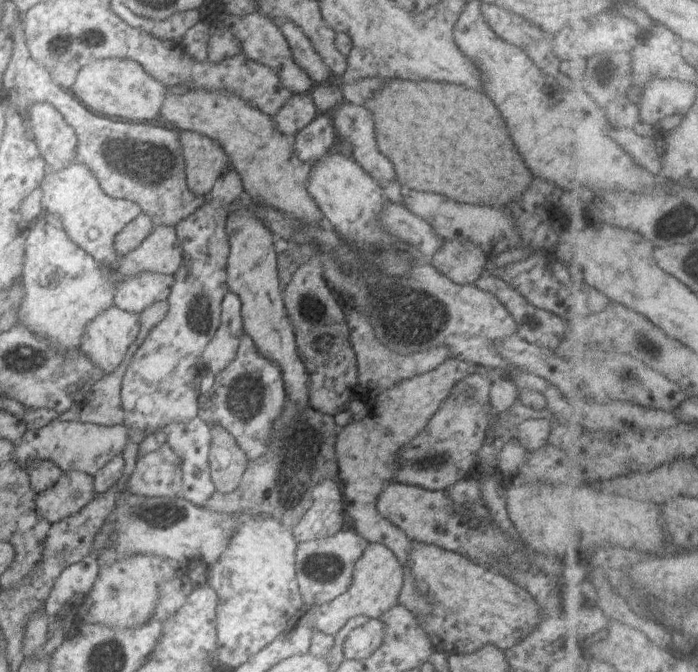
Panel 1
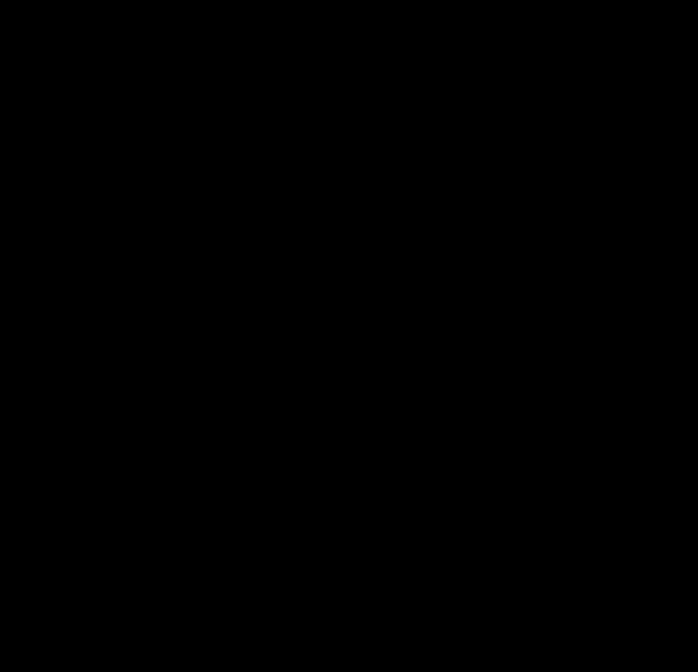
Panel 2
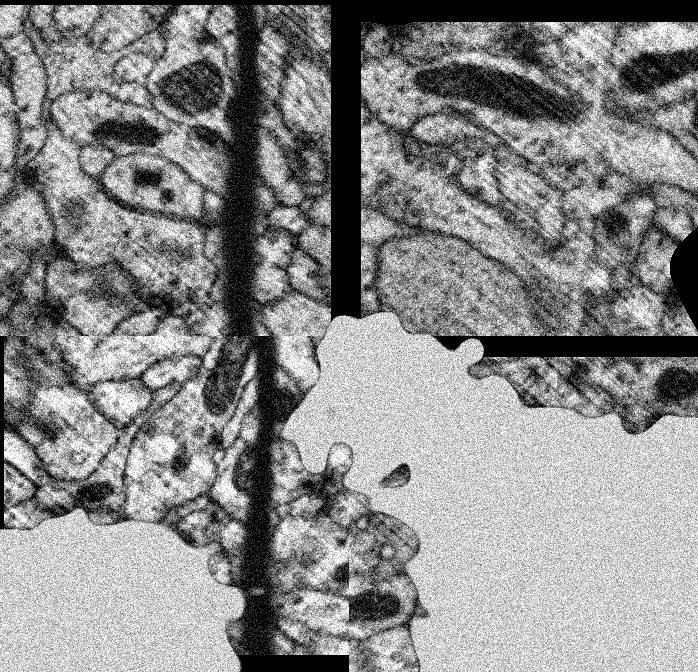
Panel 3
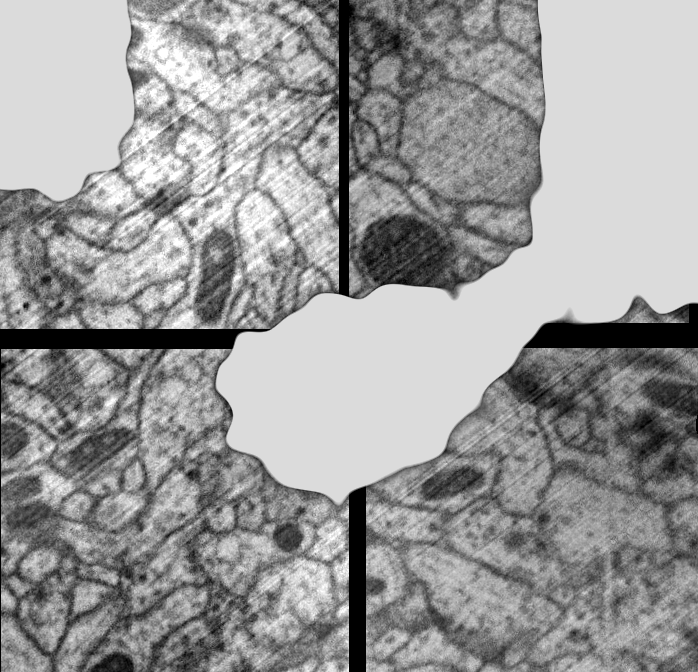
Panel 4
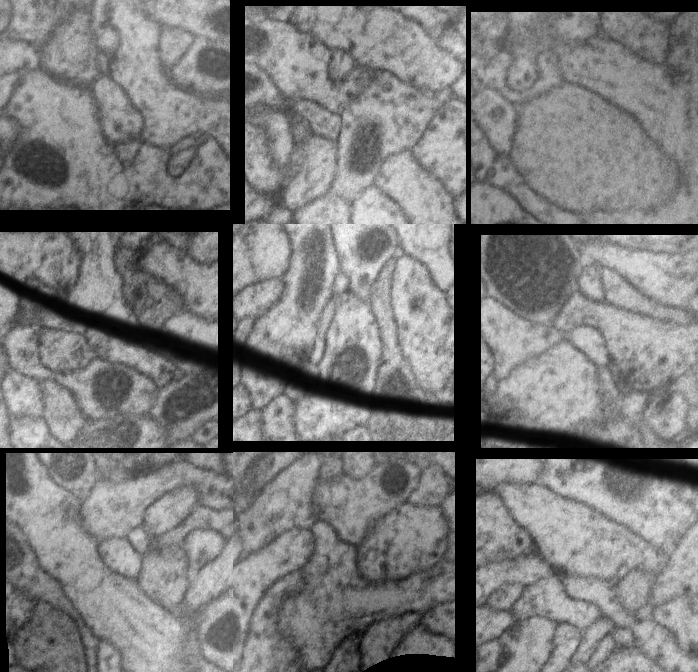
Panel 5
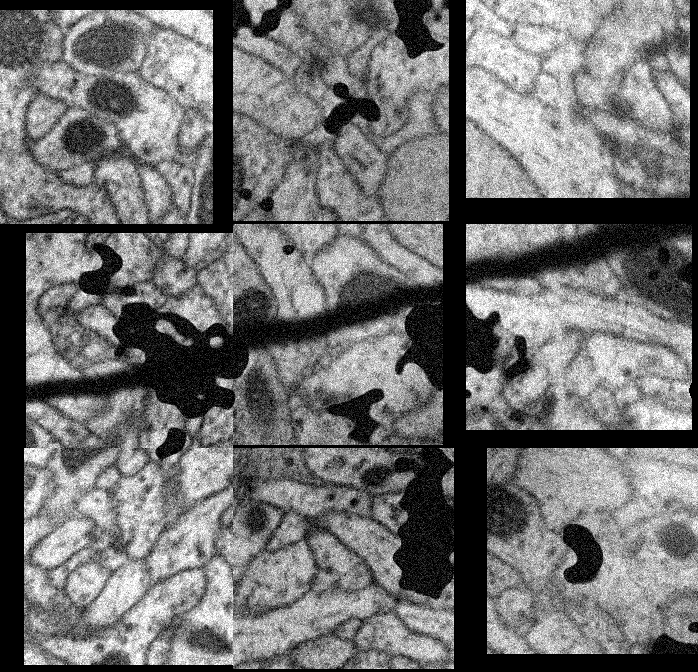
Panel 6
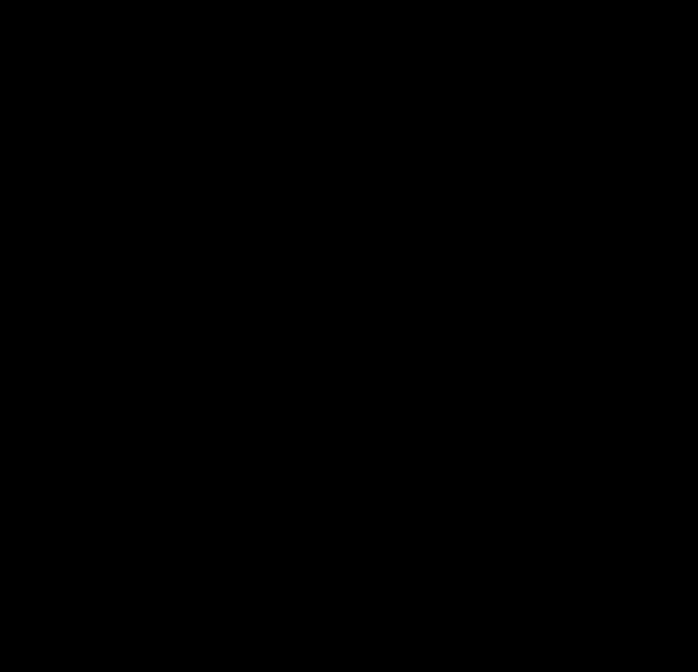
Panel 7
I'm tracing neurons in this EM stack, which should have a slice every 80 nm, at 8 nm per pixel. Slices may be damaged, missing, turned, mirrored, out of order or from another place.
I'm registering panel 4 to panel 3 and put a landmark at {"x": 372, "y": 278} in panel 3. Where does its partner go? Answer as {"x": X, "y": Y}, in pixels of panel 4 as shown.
{"x": 391, "y": 128}

